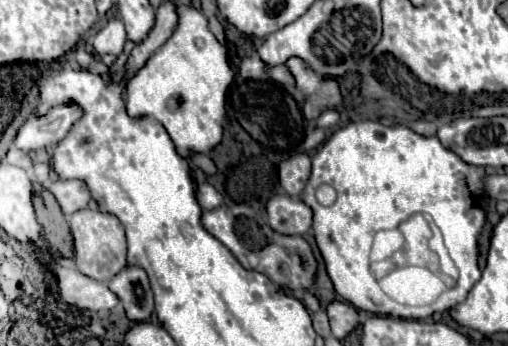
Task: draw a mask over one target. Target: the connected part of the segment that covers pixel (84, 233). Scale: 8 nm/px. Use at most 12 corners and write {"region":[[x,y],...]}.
{"region":[[71,215],[75,265],[107,283],[127,265],[115,215]]}

